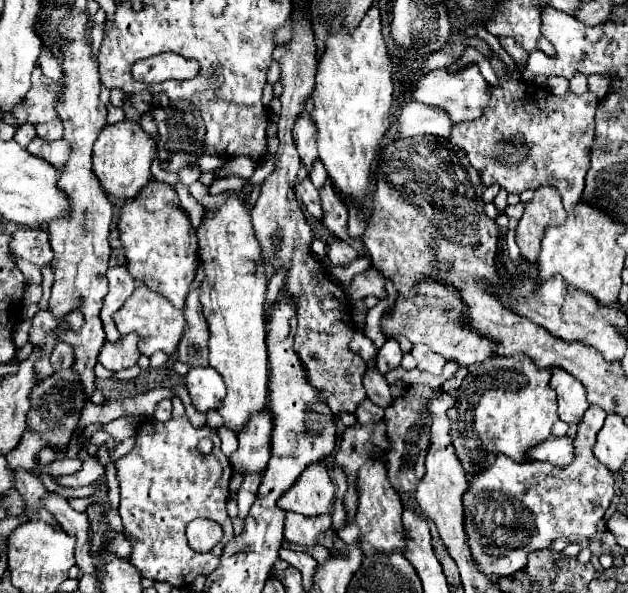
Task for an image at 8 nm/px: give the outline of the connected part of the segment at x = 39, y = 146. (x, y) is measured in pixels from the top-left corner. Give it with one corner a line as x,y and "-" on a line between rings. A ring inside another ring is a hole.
35,137
29,145
27,145
27,151
31,155
37,157
43,157
45,161
49,163
55,163
57,169
65,167
69,155
71,155
71,147
69,147
69,141
65,139
59,139
59,141
45,141
41,137

